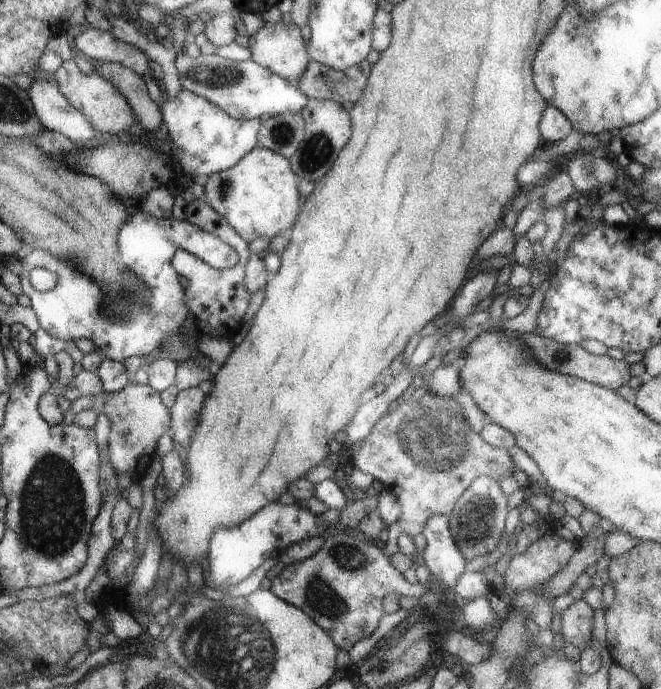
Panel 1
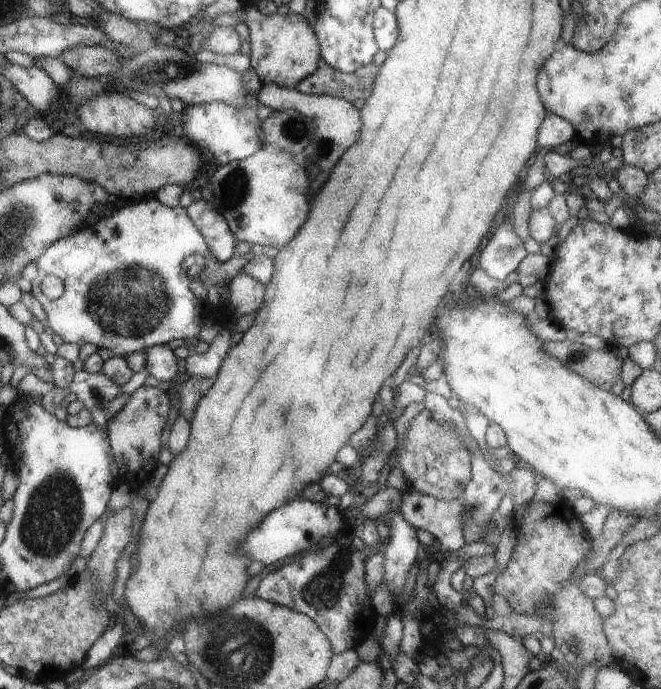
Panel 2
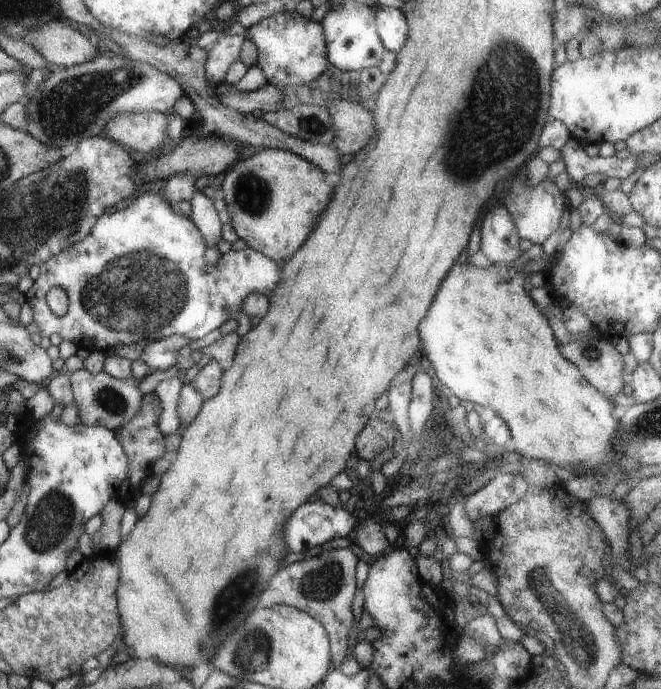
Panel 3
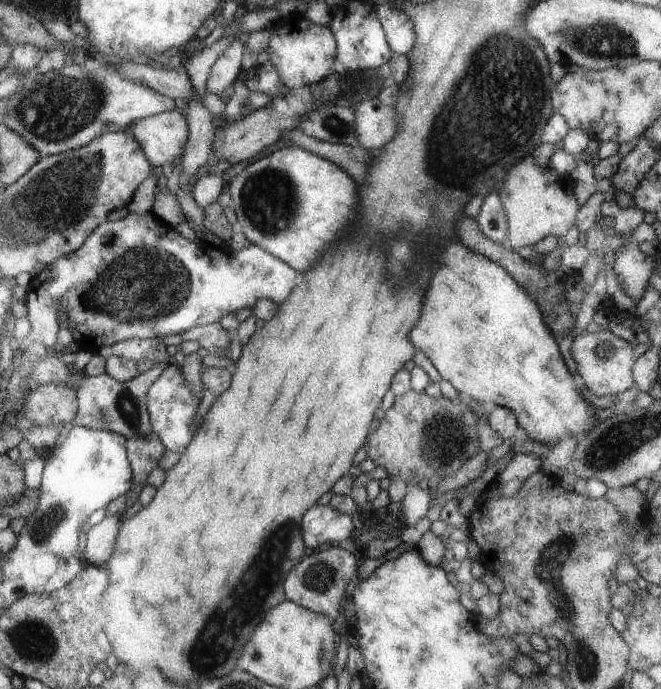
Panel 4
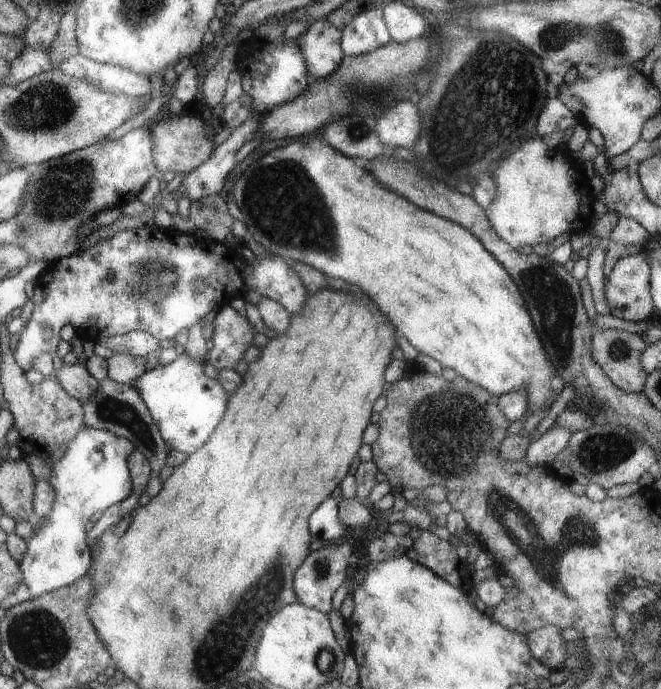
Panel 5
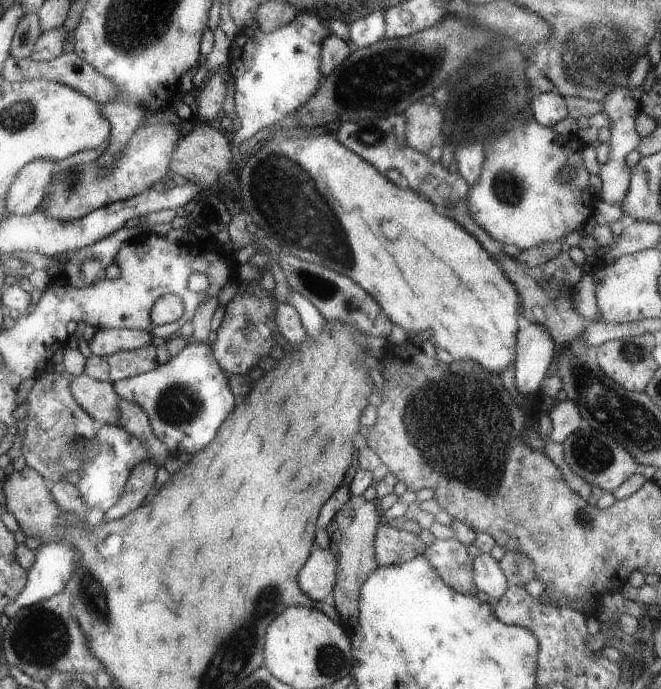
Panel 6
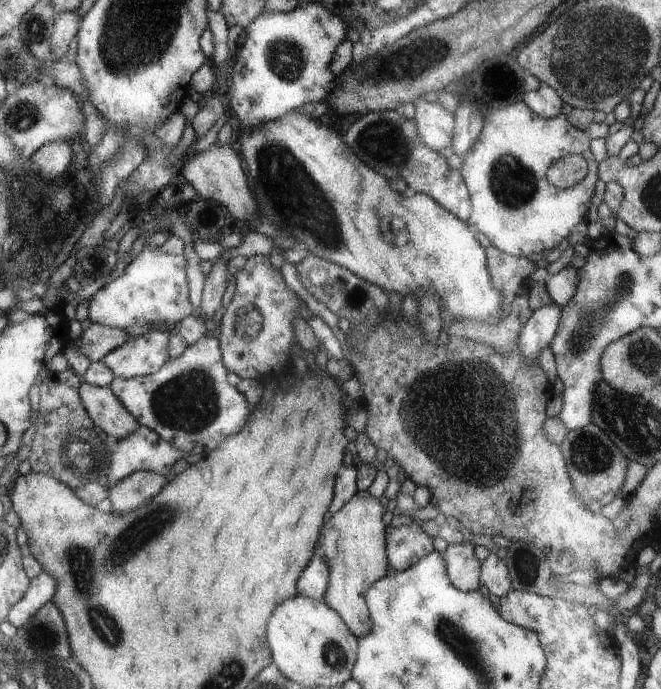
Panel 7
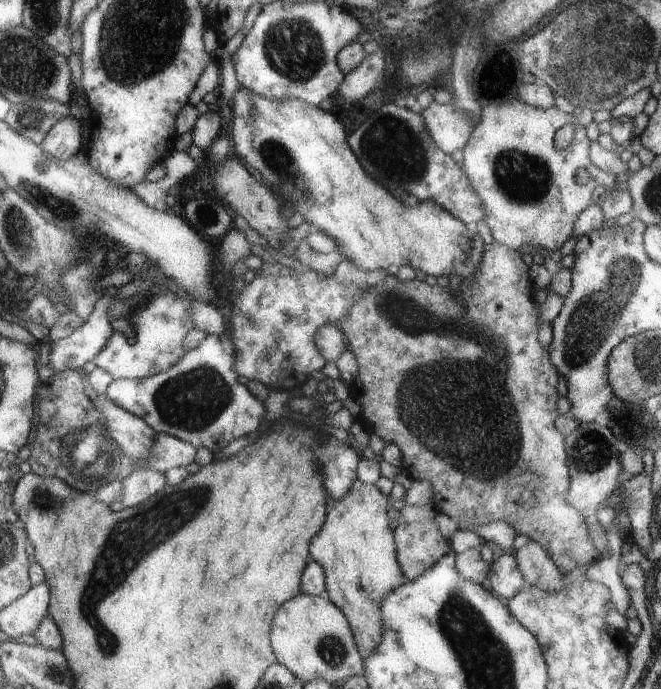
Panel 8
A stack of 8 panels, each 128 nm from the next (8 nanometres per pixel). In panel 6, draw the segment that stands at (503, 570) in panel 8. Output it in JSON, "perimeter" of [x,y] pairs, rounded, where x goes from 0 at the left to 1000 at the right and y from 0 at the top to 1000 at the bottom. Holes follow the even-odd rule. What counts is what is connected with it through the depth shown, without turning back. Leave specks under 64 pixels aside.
{"perimeter":[[[726,803],[716,811],[716,851],[725,859],[737,862],[741,875],[750,872],[767,856],[769,848],[752,813],[740,803]]]}

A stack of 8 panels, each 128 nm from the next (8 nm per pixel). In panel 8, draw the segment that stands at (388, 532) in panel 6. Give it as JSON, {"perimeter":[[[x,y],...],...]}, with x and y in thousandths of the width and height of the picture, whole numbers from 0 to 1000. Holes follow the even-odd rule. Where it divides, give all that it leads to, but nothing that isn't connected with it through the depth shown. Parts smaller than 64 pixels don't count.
{"perimeter":[[[658,758],[604,759],[593,769],[604,830],[619,842],[640,833],[681,797],[681,784],[664,775]]]}

